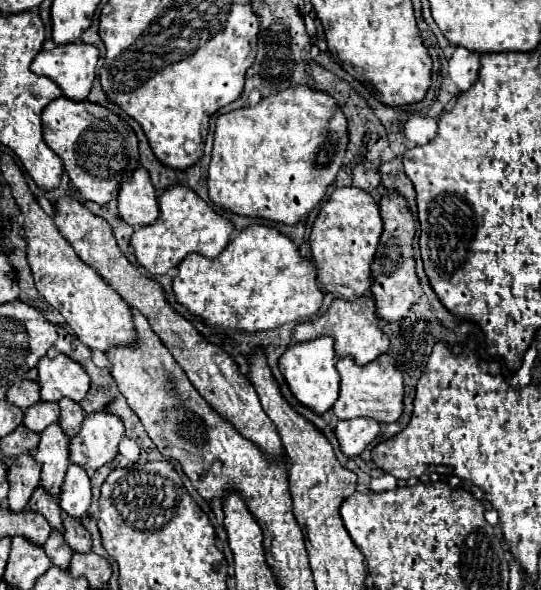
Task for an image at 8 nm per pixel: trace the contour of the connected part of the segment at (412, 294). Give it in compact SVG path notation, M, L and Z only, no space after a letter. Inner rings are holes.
M393 191L379 201L379 213L383 219L383 233L375 251L375 261L371 263L371 295L375 299L377 317L395 323L403 319L411 305L415 305L423 295L423 289L415 275L415 259L411 245L415 237L415 219L407 207L407 201L395 195Z

